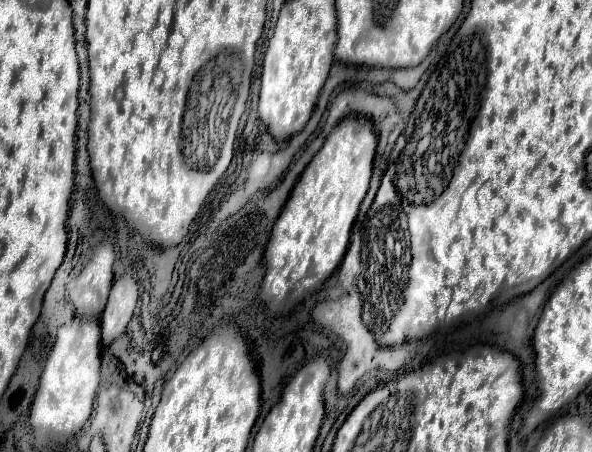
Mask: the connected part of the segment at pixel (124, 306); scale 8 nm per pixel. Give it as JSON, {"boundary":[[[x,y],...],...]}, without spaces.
{"boundary":[[[123,275],[113,281],[109,303],[101,317],[101,335],[105,347],[109,347],[117,337],[125,333],[127,323],[133,317],[137,299],[139,299],[139,289],[133,277]]]}

